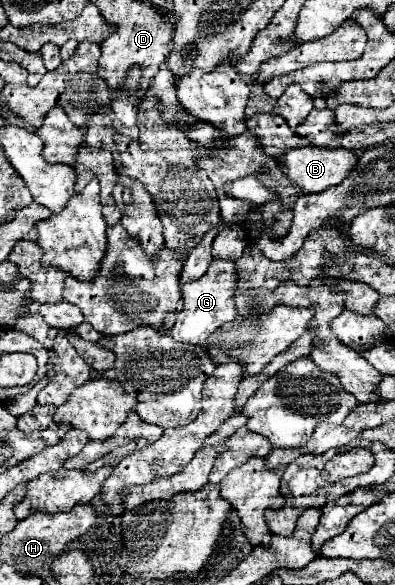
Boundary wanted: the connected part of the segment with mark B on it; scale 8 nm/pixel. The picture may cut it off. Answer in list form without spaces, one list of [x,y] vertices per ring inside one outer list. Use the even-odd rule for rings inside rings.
[[[292,148],[278,158],[280,168],[290,180],[296,180],[306,194],[324,192],[338,186],[356,166],[358,156],[352,150],[326,148]]]

